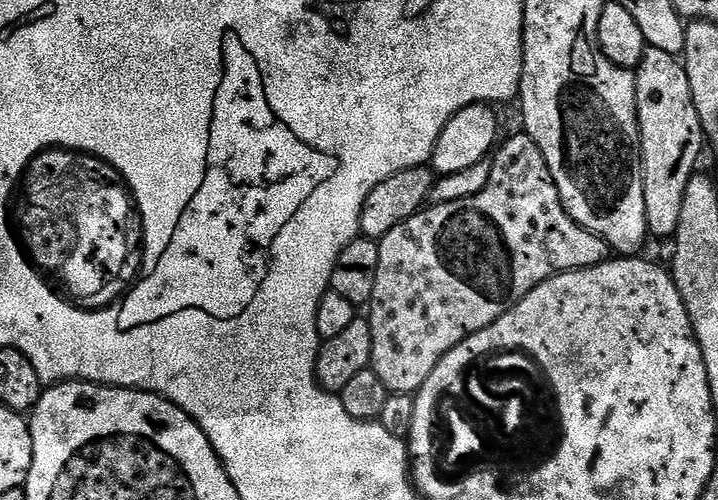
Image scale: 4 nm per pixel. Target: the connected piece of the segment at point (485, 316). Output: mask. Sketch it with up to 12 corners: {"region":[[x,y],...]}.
{"region":[[527,134],[380,245],[370,367],[415,394],[559,272],[609,259]]}

